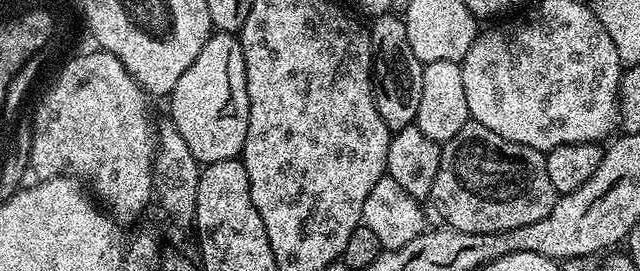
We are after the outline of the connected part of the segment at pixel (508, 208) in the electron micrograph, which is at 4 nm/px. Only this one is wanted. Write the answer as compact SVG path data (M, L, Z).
M466 124L456 138L441 145L440 170L424 201L424 215L434 228L488 234L540 222L552 210L556 193L548 179L545 155L492 134L488 126Z

